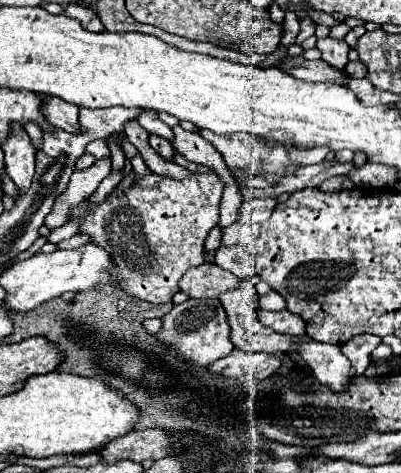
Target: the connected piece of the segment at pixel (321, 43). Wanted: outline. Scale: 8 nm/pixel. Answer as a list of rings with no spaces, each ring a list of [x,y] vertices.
[[[325,37],[317,41],[317,49],[321,51],[321,59],[331,63],[333,67],[343,69],[347,63],[347,53],[349,53],[349,45],[343,39],[335,39],[335,37]]]

